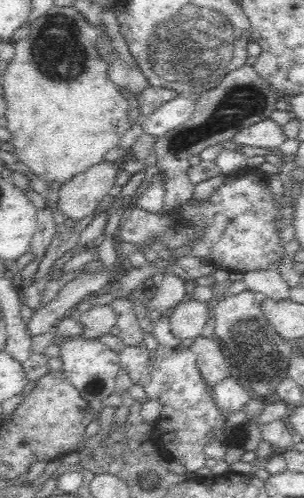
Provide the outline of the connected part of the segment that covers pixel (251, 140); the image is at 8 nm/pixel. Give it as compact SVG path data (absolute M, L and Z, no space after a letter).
M267 118L259 124L241 128L232 139L237 146L253 146L253 148L279 148L286 141L282 128L272 119Z

